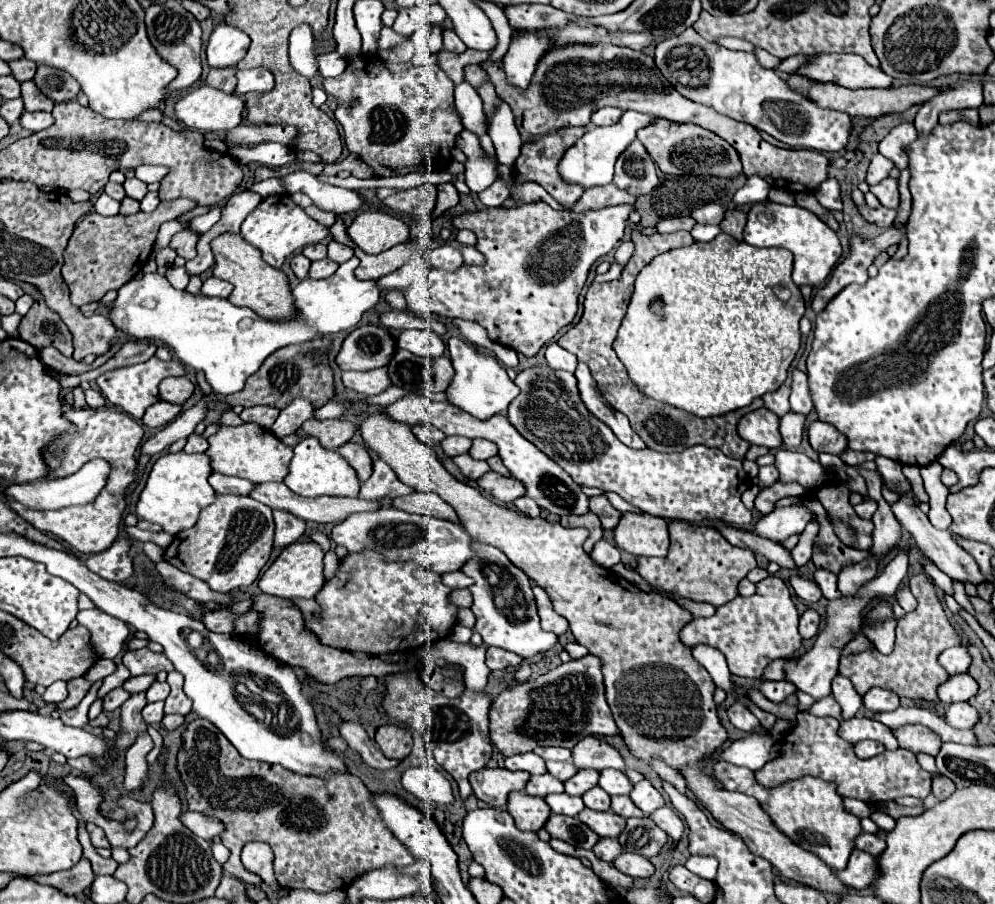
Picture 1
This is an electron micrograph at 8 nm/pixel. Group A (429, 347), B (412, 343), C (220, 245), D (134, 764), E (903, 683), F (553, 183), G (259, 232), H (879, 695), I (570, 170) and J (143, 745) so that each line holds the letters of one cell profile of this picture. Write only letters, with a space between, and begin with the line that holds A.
A B
C
D J
E
F
G
H
I

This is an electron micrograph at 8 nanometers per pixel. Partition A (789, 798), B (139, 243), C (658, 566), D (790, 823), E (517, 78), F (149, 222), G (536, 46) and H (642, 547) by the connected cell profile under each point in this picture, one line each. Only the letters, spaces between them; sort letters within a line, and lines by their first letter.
A D
B F
C
E G
H

